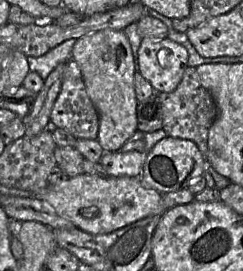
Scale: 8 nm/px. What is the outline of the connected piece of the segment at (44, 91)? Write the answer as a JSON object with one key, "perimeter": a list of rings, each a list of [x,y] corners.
{"perimeter":[[[59,64],[44,80],[41,91],[35,95],[31,111],[22,119],[26,126],[26,136],[36,136],[51,127],[50,114],[61,88],[65,67],[66,64]]]}

